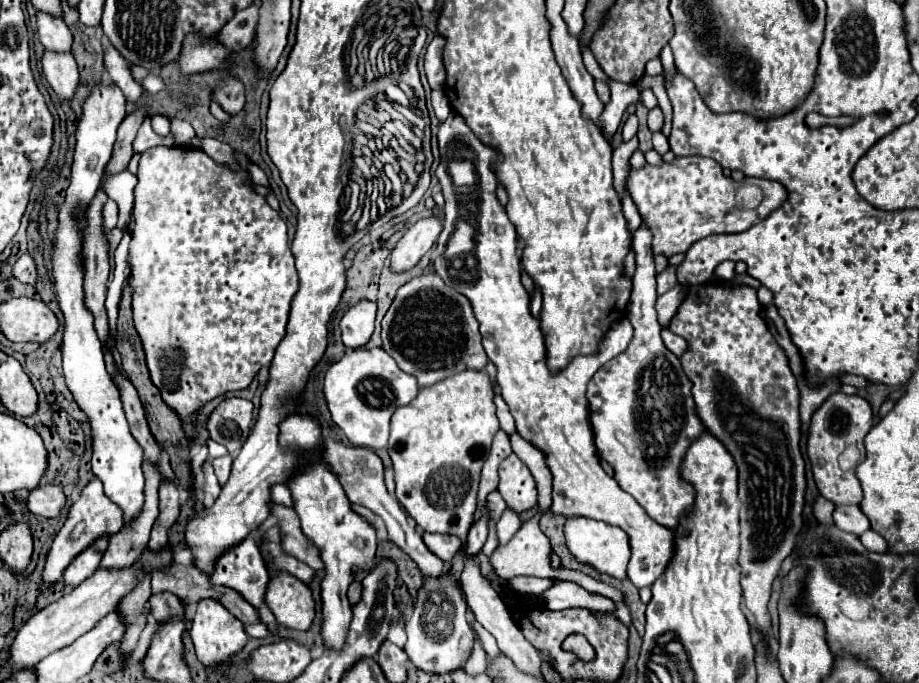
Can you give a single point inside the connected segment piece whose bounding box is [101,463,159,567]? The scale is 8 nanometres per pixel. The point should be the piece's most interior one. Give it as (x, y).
(124, 547)

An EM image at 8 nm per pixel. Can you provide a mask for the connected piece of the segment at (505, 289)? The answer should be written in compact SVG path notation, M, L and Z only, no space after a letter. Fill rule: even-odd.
M451 111L449 117L439 125L439 151L441 163L435 171L445 197L445 225L437 239L437 255L433 259L435 273L455 291L463 293L475 311L475 317L481 325L483 347L489 361L497 367L497 383L501 395L515 417L517 431L523 439L531 441L547 455L547 465L553 473L553 505L551 513L565 517L593 517L609 525L621 527L631 545L631 561L627 565L627 575L631 583L641 587L651 587L659 577L665 575L669 561L675 555L675 535L671 529L653 521L643 507L625 493L619 483L609 477L597 457L593 447L593 431L589 427L589 409L585 387L593 373L603 367L609 359L625 351L633 339L633 325L627 317L613 323L601 351L597 355L585 355L573 359L565 371L553 375L545 367L545 343L539 329L539 319L531 315L529 293L521 285L521 259L517 255L517 233L513 223L507 217L505 207L499 203L495 189L499 185L493 165L503 157L497 149L481 143L471 127L461 119L459 113ZM455 141L461 141L475 153L475 175L477 185L473 189L459 189L451 181L447 169L447 149ZM457 221L467 221L475 229L475 247L467 255L453 259L441 257L447 241L457 225Z

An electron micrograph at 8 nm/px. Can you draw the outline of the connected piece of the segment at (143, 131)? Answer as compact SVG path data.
M145 117L143 123L141 123L141 129L139 129L139 135L135 137L133 149L135 149L137 153L143 153L143 151L147 151L147 149L153 147L153 145L173 147L173 145L175 145L175 139L173 139L173 135L169 135L169 137L159 137L159 135L155 135L155 131L151 129L149 117Z

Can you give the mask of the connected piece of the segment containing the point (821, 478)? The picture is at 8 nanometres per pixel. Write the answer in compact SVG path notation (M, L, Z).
M841 391L829 395L811 417L807 457L811 461L811 471L813 471L813 479L817 483L819 493L825 499L833 501L835 505L859 505L861 503L861 485L855 475L855 469L843 471L837 459L843 453L843 449L849 447L851 443L861 447L863 437L869 433L871 427L873 427L873 413L871 413L871 405L867 403L867 399L859 395L845 395Z

